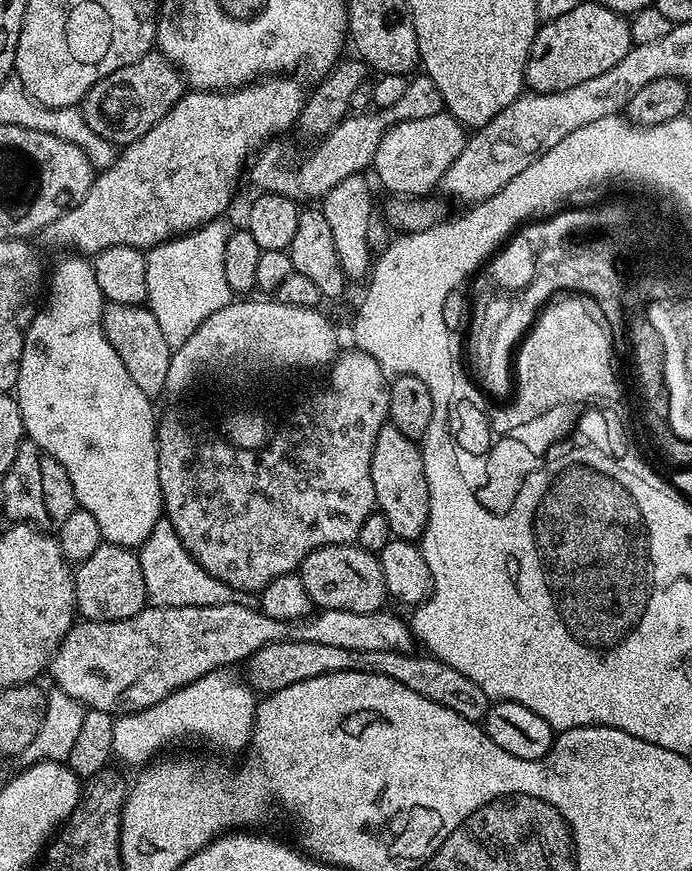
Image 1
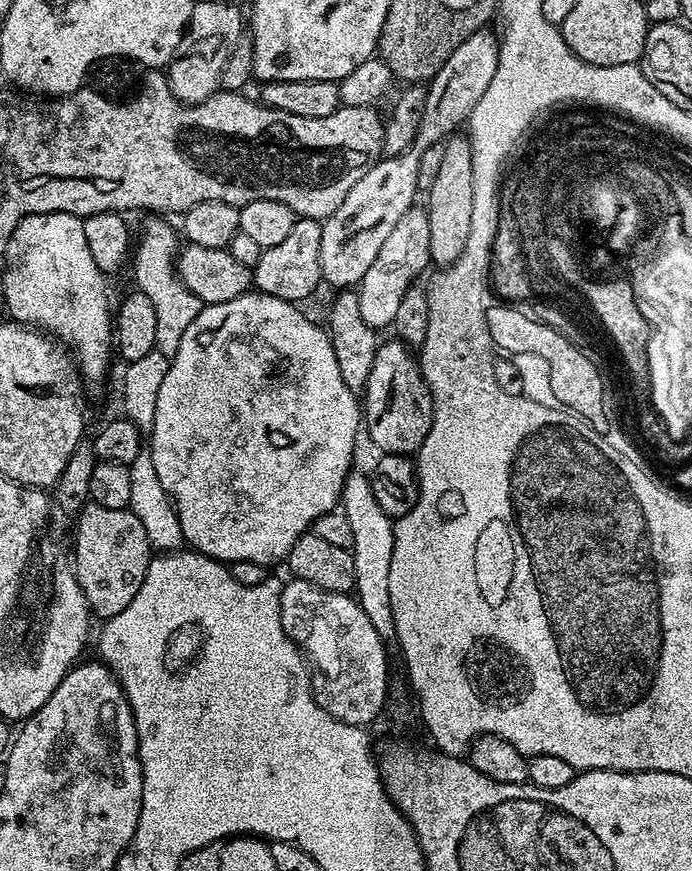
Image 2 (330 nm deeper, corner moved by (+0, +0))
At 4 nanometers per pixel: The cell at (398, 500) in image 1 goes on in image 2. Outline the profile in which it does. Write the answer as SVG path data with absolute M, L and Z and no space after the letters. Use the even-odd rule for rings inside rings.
M399 338L377 343L374 366L362 393L362 424L366 436L381 453L411 457L419 453L432 425L432 391L424 380L417 357Z

